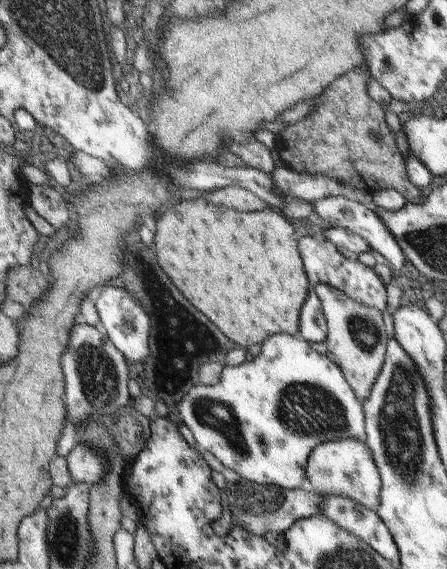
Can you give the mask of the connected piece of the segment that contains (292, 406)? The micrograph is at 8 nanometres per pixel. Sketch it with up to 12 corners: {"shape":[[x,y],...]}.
{"shape":[[300,335],[226,363],[178,413],[261,486],[309,489],[318,444],[366,439],[342,369]]}

